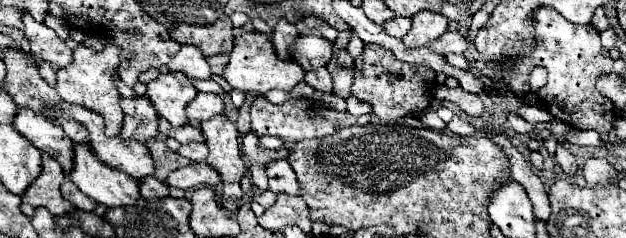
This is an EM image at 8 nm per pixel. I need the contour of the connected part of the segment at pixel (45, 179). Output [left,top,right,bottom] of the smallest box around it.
[21,154,75,216]

